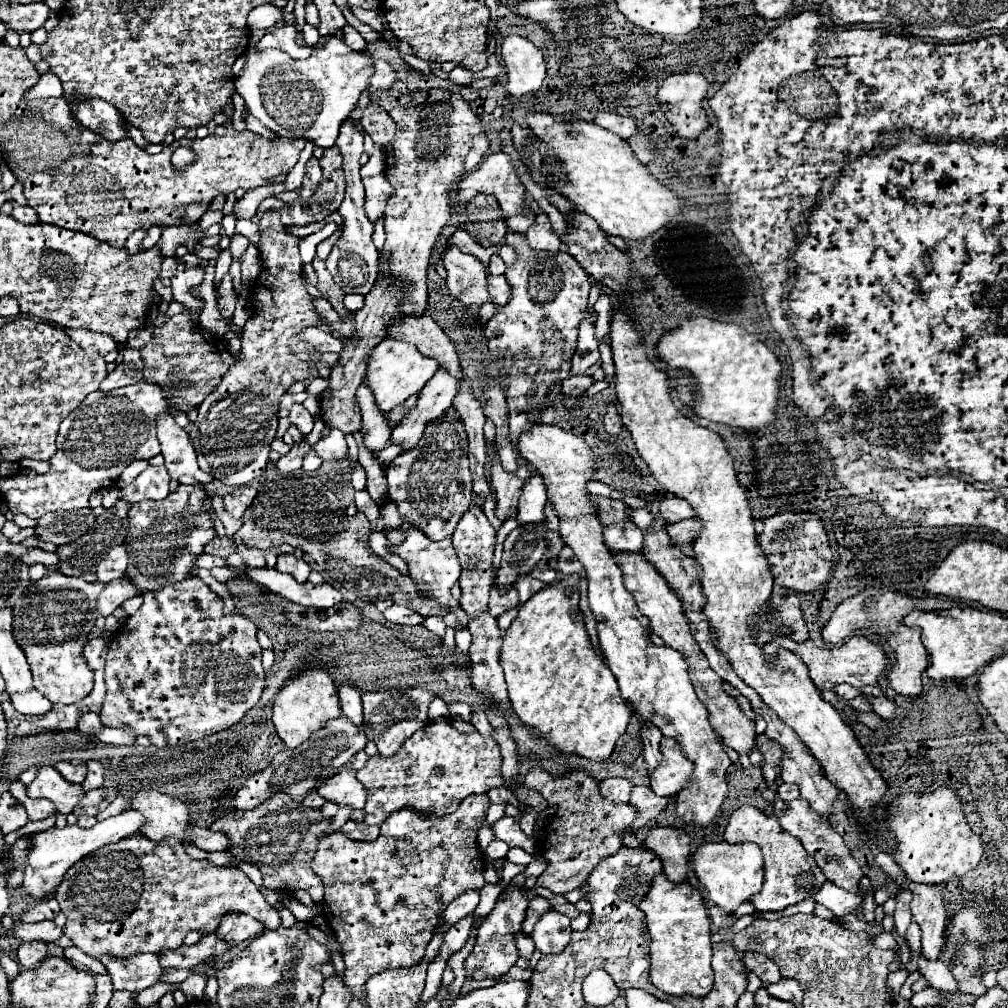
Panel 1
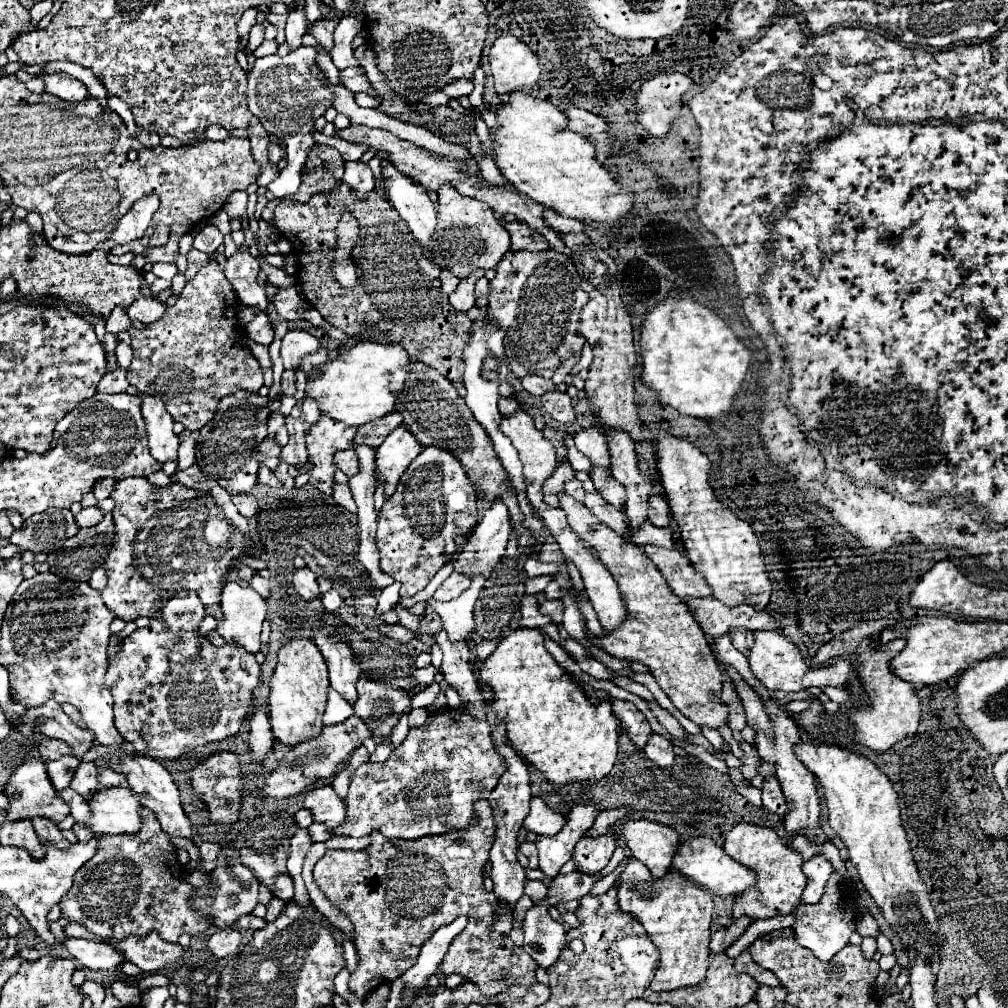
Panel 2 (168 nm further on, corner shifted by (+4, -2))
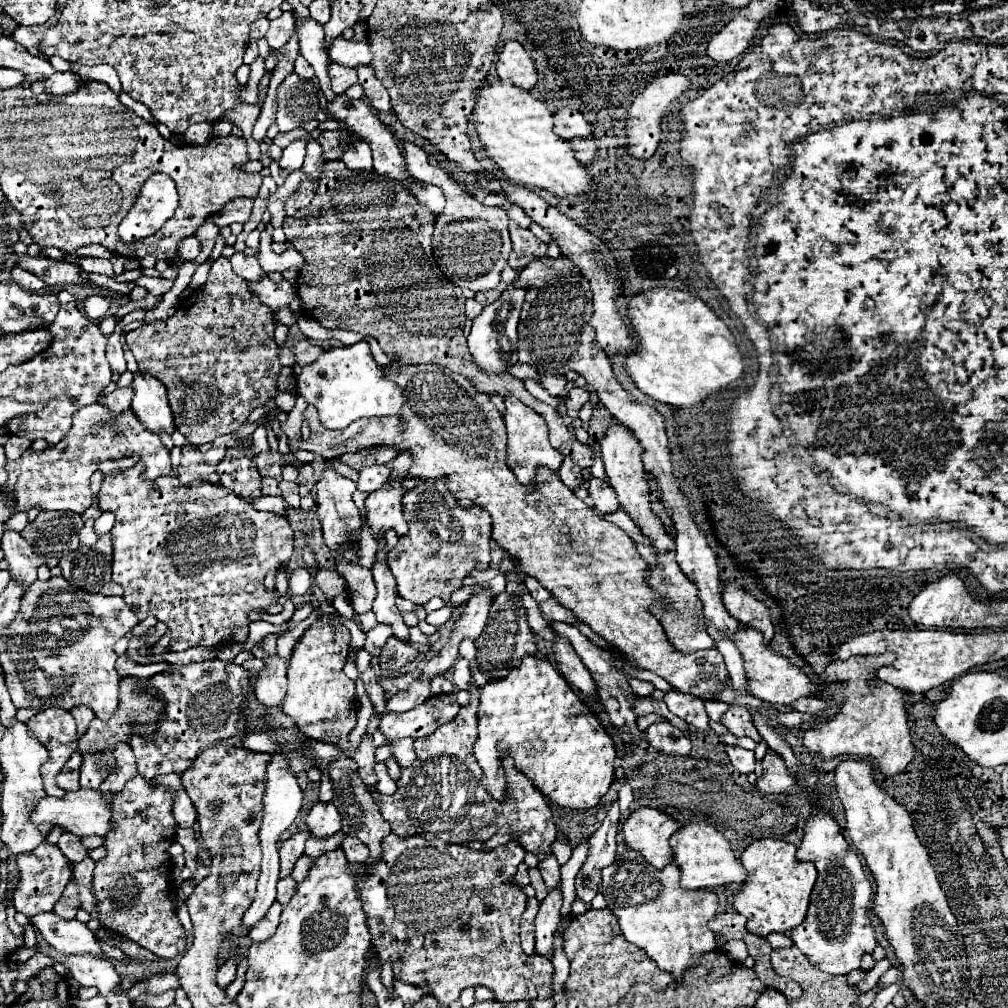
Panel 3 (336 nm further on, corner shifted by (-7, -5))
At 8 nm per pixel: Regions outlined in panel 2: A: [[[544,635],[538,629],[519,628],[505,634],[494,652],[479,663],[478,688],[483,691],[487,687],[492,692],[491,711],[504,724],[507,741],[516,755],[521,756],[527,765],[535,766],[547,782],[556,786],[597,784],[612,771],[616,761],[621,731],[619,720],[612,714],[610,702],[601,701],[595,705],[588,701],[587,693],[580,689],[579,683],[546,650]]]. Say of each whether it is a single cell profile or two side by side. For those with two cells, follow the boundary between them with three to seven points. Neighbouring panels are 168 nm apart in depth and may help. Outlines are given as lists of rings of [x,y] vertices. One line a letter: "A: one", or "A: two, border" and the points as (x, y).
A: one

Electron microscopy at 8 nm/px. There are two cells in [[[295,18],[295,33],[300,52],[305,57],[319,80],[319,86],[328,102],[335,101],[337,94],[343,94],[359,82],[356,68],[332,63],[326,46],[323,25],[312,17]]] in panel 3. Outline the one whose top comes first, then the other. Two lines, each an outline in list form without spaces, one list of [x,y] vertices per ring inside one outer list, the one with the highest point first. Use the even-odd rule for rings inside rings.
[[[312,17],[295,18],[295,33],[300,52],[305,57],[319,80],[319,86],[328,102],[335,101],[337,94],[331,90],[331,79],[329,76],[330,64],[329,50],[326,46],[326,37],[323,25]]]
[[[330,64],[329,76],[331,79],[331,90],[336,94],[343,94],[346,89],[352,88],[359,82],[356,68],[344,67],[343,65]]]

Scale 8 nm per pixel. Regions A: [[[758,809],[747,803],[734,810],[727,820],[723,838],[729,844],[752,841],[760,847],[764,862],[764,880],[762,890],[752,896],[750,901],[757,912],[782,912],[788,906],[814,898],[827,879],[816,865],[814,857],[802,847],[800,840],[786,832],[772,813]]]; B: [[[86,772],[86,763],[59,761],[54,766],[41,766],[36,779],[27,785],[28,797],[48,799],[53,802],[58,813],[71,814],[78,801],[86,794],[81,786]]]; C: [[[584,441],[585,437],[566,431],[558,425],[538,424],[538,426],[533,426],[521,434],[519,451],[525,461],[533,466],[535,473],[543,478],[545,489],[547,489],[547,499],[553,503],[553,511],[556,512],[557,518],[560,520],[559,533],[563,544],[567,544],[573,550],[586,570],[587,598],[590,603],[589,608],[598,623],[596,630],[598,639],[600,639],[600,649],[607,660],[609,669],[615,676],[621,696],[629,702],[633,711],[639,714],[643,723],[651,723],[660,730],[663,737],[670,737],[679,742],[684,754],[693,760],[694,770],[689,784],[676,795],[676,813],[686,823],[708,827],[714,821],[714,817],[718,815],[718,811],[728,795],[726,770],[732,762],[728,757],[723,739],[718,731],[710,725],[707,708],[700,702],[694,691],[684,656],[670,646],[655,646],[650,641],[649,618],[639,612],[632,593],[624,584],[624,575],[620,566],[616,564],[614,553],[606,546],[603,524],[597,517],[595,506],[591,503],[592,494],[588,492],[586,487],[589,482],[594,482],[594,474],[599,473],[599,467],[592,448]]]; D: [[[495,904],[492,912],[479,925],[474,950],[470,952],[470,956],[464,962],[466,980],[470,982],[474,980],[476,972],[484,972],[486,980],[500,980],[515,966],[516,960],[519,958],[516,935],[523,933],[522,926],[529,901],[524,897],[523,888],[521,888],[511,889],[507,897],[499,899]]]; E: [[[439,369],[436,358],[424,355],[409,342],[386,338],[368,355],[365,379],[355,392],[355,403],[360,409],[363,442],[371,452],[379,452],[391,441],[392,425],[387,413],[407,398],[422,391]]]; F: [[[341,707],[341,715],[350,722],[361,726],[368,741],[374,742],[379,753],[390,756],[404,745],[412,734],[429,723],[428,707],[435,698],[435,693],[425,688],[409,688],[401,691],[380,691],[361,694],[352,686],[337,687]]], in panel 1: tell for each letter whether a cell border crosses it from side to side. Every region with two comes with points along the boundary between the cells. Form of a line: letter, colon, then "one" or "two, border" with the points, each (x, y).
A: one
B: two, border (53, 767), (69, 781), (80, 784)
C: one
D: one
E: two, border (365, 379), (372, 392), (375, 404), (386, 413)
F: two, border (361, 694), (362, 710), (361, 725)

